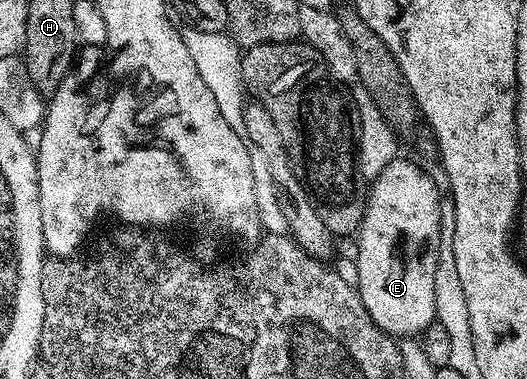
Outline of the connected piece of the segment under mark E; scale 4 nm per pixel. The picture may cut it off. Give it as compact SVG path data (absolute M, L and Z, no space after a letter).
M403 157L394 158L370 185L372 187L369 187L367 193L364 219L357 232L359 247L355 263L355 285L361 297L361 305L382 333L395 339L411 339L428 332L436 322L435 267L438 266L442 238L442 194L429 174Z

